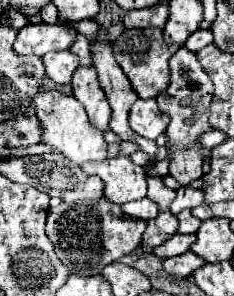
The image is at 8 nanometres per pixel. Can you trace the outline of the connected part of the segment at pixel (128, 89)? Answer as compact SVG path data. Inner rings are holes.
M101 29L101 35L99 35L97 43L91 47L91 53L93 53L93 67L95 67L95 69L97 69L97 73L99 73L101 89L105 91L105 95L107 95L107 99L109 99L109 105L111 105L111 109L113 109L109 129L111 129L113 133L117 133L117 135L121 137L121 141L131 141L131 143L135 143L139 151L143 151L143 153L147 153L147 155L151 157L151 159L147 161L147 165L145 165L145 167L155 167L155 163L157 163L157 159L155 159L157 143L155 143L155 141L149 141L149 139L143 139L143 137L139 137L139 135L135 135L135 133L133 133L133 129L129 127L129 109L131 109L131 105L133 105L139 97L137 97L135 89L131 87L131 83L129 83L127 75L119 69L119 65L117 65L117 61L115 61L115 57L113 57L113 53L111 53L111 43L107 41L107 37L105 37L105 31L103 31L103 29Z

